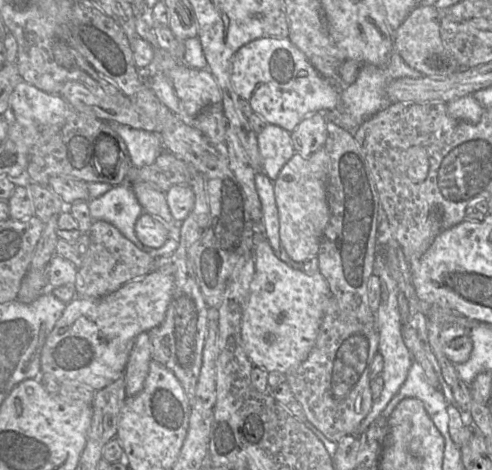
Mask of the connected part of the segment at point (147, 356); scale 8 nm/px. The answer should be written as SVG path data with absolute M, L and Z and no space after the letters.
M148 332L140 333L134 342L124 370L127 398L138 394L144 385L152 360L152 344Z

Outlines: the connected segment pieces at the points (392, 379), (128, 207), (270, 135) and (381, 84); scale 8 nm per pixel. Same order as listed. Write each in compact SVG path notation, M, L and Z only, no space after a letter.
M380 280L381 283L381 301L378 309L374 312L374 326L379 334L378 353L382 355L384 367L381 376L384 380L383 390L376 400L367 416L361 421L356 429L346 436L360 436L373 420L386 408L391 399L397 394L400 387L404 383L409 369L412 365L411 354L406 347L402 337L402 318L398 306L398 287L395 280Z
M128 182L113 187L100 197L89 200L88 206L94 220L109 222L152 257L155 258L155 252L161 250L161 248L144 246L135 234L135 223L144 210Z
M268 124L263 131L257 134L257 141L262 159L261 171L274 181L283 166L295 154L291 133Z
M395 51L384 66L365 64L361 67L355 82L341 91L340 101L336 108L330 110L332 113L329 113L329 120L347 132L356 132L364 121L392 104L386 93L386 87L391 81L404 77L420 78L422 76L424 75L406 64Z

